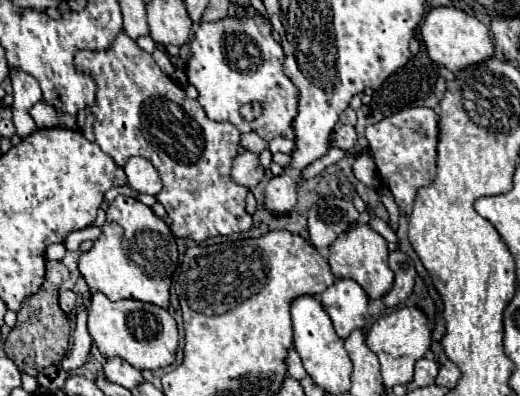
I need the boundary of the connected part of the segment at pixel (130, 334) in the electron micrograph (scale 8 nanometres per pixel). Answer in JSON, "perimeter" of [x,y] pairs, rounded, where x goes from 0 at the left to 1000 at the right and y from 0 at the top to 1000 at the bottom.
{"perimeter":[[[183,737],[175,747],[167,823],[190,889],[206,904],[229,899],[267,934],[317,929],[337,914],[337,889],[344,869],[344,833],[340,833],[337,803],[321,783],[298,768],[283,768],[267,758],[213,763],[202,742]]]}

